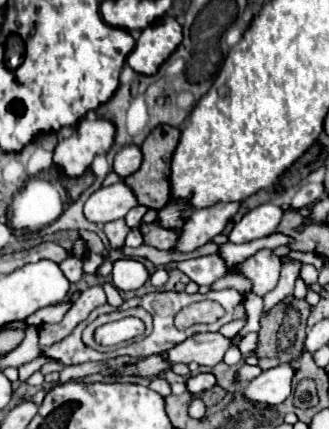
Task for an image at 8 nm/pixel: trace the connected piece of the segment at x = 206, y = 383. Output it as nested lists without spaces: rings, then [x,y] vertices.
[[[196,374],[196,376],[190,376],[186,380],[186,388],[194,396],[204,392],[204,390],[210,390],[214,384],[216,384],[216,378],[212,374]]]

